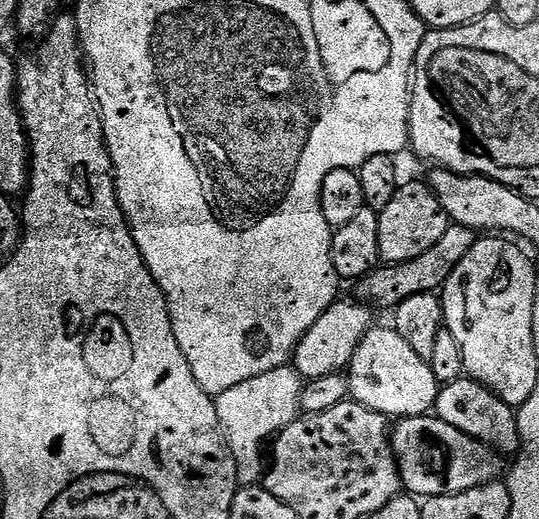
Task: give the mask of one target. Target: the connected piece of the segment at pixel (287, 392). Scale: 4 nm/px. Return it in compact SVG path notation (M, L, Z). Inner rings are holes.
M292 366L267 370L259 378L247 378L231 390L223 390L215 398L217 413L229 440L231 454L237 467L237 482L241 486L257 486L263 480L263 460L261 447L272 441L278 432L282 432L291 421L298 419L301 412L301 393L303 377Z

